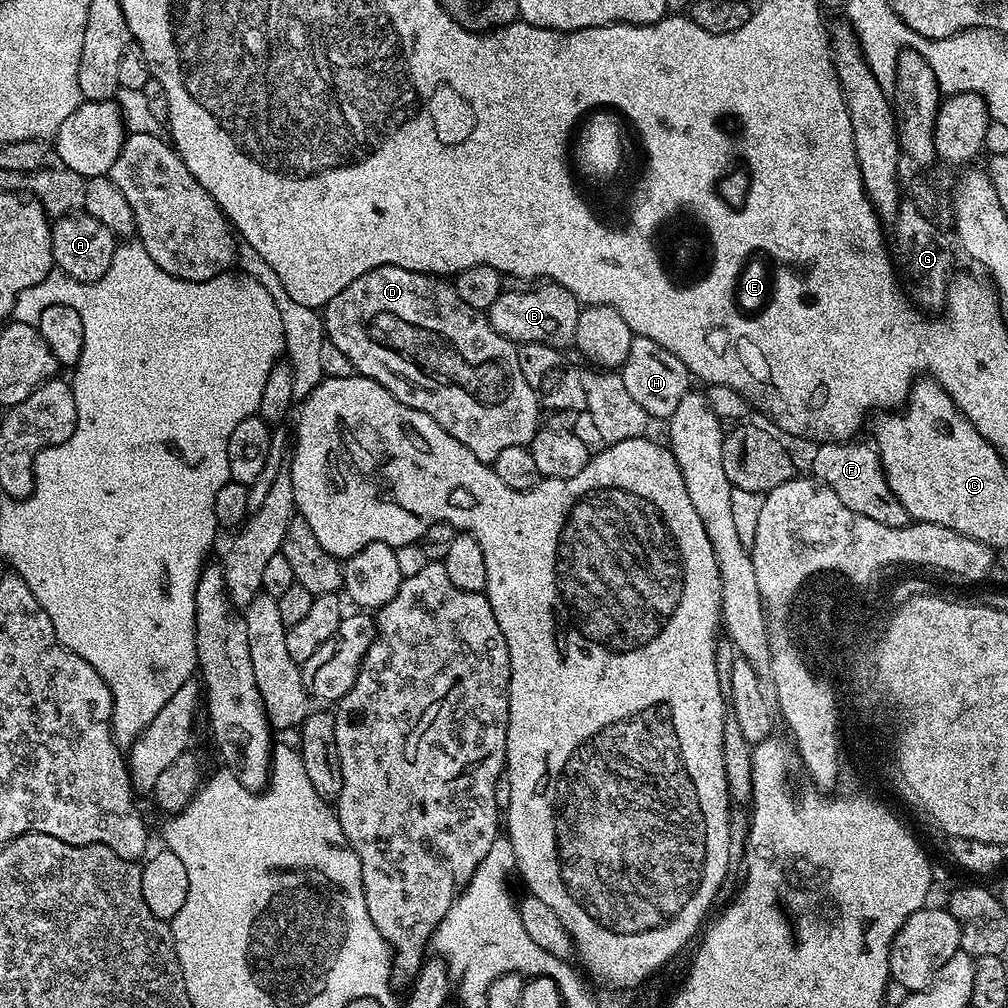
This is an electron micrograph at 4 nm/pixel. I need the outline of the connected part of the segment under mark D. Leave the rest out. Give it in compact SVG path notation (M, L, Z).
M393 264L378 266L374 270L362 274L362 278L354 278L354 282L350 282L350 286L346 286L346 290L342 290L342 294L330 298L330 302L322 309L322 317L327 343L331 347L333 344L356 367L353 369L359 375L370 378L381 384L386 390L390 390L390 394L394 394L394 398L398 398L398 402L402 402L414 410L422 410L422 414L430 414L430 418L434 418L434 422L438 422L438 426L442 426L442 430L446 430L454 438L458 438L458 442L462 442L462 446L466 446L466 450L470 450L474 454L474 458L478 458L484 464L492 464L498 458L498 454L510 446L531 445L536 429L542 424L542 416L540 420L542 400L538 393L527 384L526 377L523 376L522 370L518 366L517 345L513 344L511 340L507 340L502 334L498 334L498 330L494 330L494 326L485 313L466 306L466 302L462 302L462 298L458 298L455 287L447 279L427 272L411 272Z

